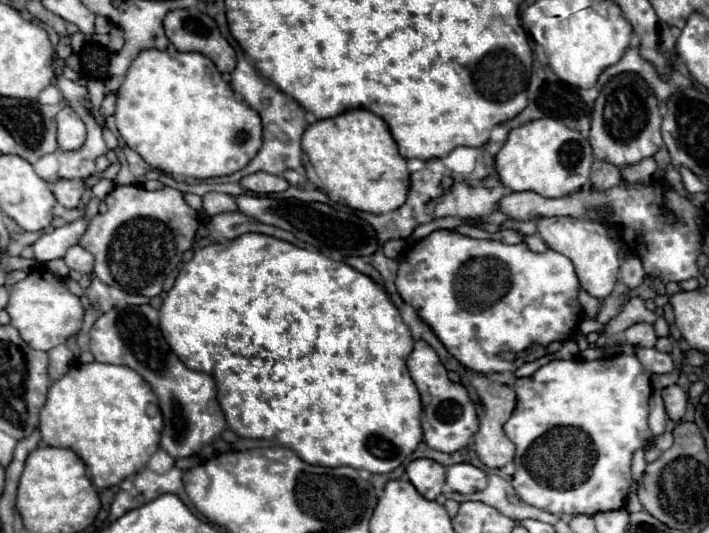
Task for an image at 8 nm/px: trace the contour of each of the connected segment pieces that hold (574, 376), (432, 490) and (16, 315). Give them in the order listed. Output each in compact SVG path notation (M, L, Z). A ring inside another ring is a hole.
M625 353L595 361L555 359L539 367L531 377L517 379L513 391L517 393L517 407L505 423L505 433L517 447L513 489L519 493L519 499L549 513L569 515L595 515L621 509L631 485L633 453L651 439L647 425L651 373L641 361ZM587 435L595 449L587 449Z
M413 459L407 465L407 477L425 499L437 499L445 485L445 467L433 459Z
M33 269L23 281L15 283L11 287L11 297L5 311L11 317L11 325L19 329L27 345L41 351L49 351L65 343L83 325L83 307L79 297L67 289L63 279L55 277L47 269Z

